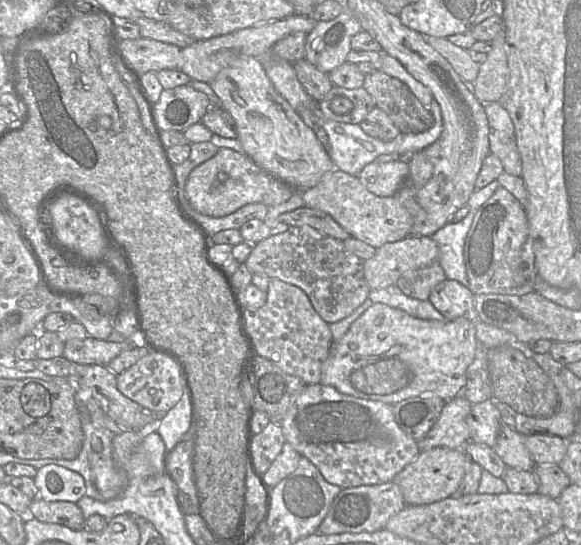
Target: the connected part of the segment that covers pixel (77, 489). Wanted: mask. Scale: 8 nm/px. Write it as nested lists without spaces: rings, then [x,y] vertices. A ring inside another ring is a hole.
[[[54,464],[37,470],[34,483],[38,496],[45,501],[78,502],[86,495],[84,478],[79,473]]]

